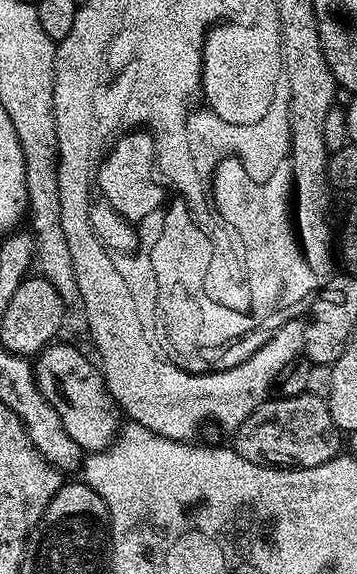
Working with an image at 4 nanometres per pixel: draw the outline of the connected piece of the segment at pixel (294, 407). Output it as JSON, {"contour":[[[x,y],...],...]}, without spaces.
{"contour":[[[306,392],[299,396],[270,397],[243,424],[239,424],[232,435],[232,449],[237,451],[243,460],[260,462],[266,466],[282,468],[299,467],[315,468],[319,464],[327,464],[327,460],[338,457],[341,446],[339,431],[335,420],[331,420],[327,402],[314,392]]]}

